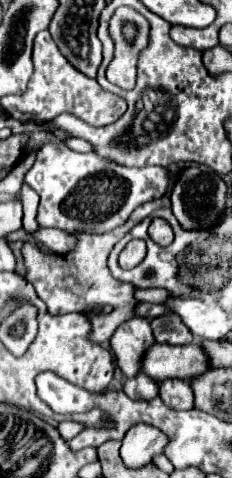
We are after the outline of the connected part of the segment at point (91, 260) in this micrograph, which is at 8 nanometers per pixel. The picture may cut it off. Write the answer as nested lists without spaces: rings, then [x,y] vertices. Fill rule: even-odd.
[[[162,196],[160,200],[142,204],[140,208],[136,208],[132,212],[132,216],[126,220],[126,224],[122,224],[120,228],[112,230],[112,232],[104,232],[104,234],[78,234],[78,244],[76,250],[68,252],[68,254],[54,254],[54,256],[46,256],[42,254],[34,244],[24,244],[22,254],[24,254],[24,262],[28,268],[26,280],[34,284],[38,296],[46,302],[48,310],[52,314],[66,314],[66,312],[80,312],[84,316],[88,316],[88,320],[92,322],[92,340],[94,342],[106,342],[110,340],[112,332],[116,330],[118,324],[122,324],[124,320],[134,316],[134,286],[126,284],[126,282],[118,282],[112,278],[106,260],[110,250],[114,248],[114,244],[126,234],[130,232],[132,226],[136,226],[140,220],[144,220],[148,214],[152,214],[156,208],[162,206],[170,206],[170,200],[166,196]],[[102,304],[112,304],[114,312],[112,314],[92,314],[92,308],[102,306]]]

